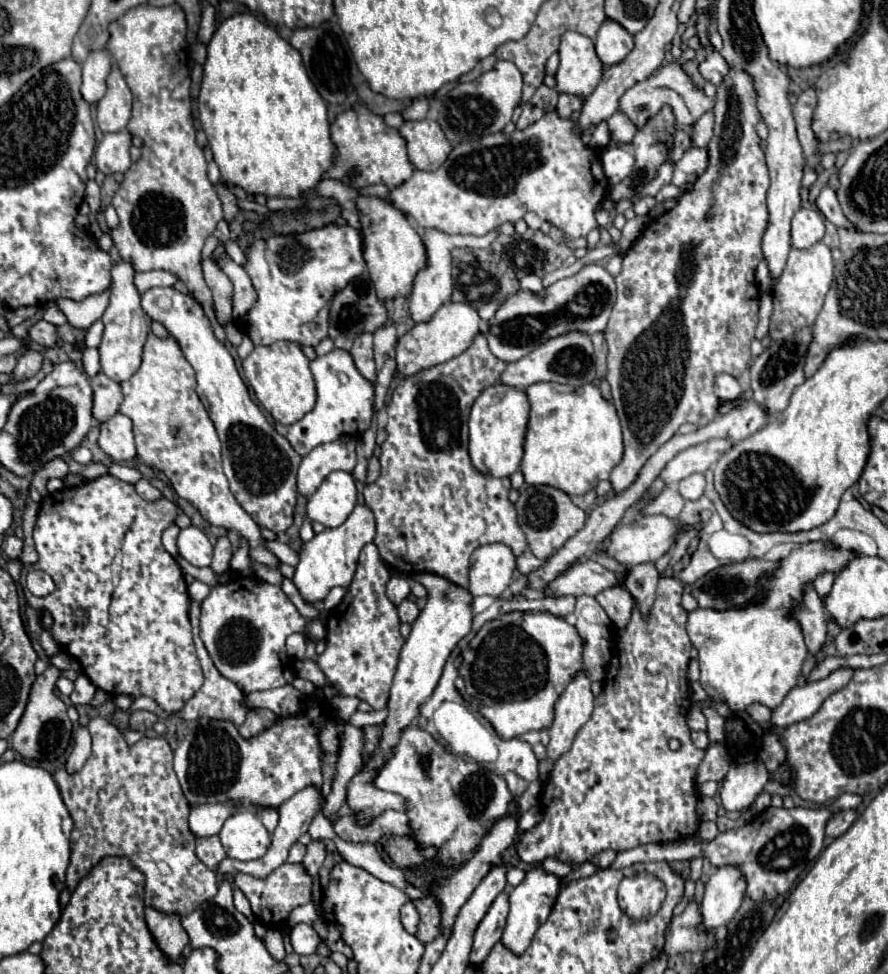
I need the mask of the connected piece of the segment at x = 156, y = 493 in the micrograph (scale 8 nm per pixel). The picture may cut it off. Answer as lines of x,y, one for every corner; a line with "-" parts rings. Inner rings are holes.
139,479
139,481
135,483
135,489
137,489
137,493
139,493
143,499
147,499
147,501
155,501
155,499
161,497
161,491
155,489
147,479

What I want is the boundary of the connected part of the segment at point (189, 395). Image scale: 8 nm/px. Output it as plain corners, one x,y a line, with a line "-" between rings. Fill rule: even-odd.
149,331
147,341
143,345
141,367
137,369
137,373
129,381
121,383
123,401
121,401
119,411
133,421
137,455
147,465
157,467
159,471
163,471
165,477
171,481
175,493
179,497
187,499
191,505
195,505
205,521
209,521
211,525
217,525
217,527
225,527
227,531
233,531
233,533
245,537
249,541
249,557
253,561
269,565
269,567
277,567
279,559
263,547
263,537
261,537
259,525
241,509
241,505
237,503
237,499
229,491
229,483
227,483
227,477
225,477
223,467
221,467
221,443
219,443
215,425
207,415
207,409
203,407
203,403
199,401
199,397
195,393
195,387
197,387
195,371
189,365
189,361
185,359
177,339
173,335
157,337
155,333

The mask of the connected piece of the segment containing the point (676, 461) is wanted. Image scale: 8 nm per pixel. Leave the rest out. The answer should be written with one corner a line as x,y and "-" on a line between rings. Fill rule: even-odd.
707,441
707,445
695,445
691,449
685,449
667,463
659,479
663,479
665,485
675,485
693,473
705,473
719,459
719,453
729,447
731,441

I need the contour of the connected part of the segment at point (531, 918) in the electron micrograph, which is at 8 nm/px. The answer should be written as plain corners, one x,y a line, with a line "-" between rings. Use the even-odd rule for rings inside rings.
541,865
529,869
525,873
525,881
517,887
513,887
513,891
509,893
509,903
511,903
511,909
509,909
509,917
507,917
507,925
505,925
505,931
503,931
503,937
501,937
501,943
515,955
523,955
527,951
527,947
531,945
533,941
533,935
535,931
545,923
553,903
555,903
555,897
559,893
559,877
555,875
549,875
541,869

